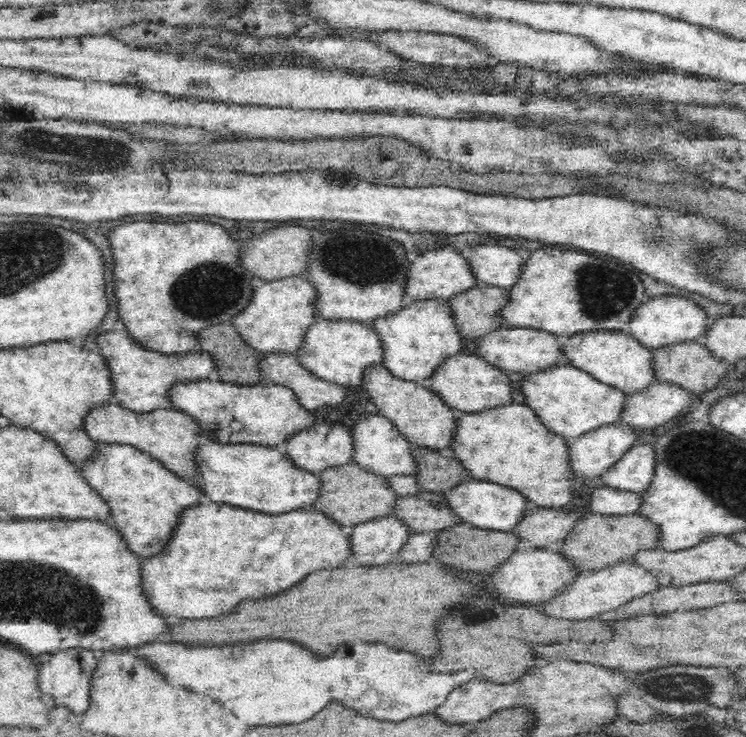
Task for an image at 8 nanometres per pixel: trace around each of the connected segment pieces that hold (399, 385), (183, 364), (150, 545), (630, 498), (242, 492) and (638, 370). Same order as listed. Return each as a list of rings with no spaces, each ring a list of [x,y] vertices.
[[[380,362],[364,370],[361,386],[376,405],[376,413],[392,421],[392,424],[396,425],[400,434],[404,435],[411,445],[426,446],[443,453],[449,451],[457,422],[452,409],[424,383],[396,378],[386,369],[384,363]]]
[[[104,332],[96,340],[106,361],[112,381],[114,398],[120,406],[134,413],[148,413],[158,408],[171,408],[168,390],[178,382],[192,382],[213,377],[214,361],[210,353],[195,347],[190,352],[164,354],[146,350],[122,332]]]
[[[117,442],[97,446],[96,454],[78,464],[80,473],[108,505],[109,523],[122,540],[143,559],[160,554],[184,508],[198,504],[200,490],[192,482],[166,470],[162,463],[136,447]]]
[[[596,487],[590,498],[590,506],[596,514],[612,516],[618,514],[638,513],[641,493],[633,493],[613,489],[612,487]]]
[[[252,443],[200,444],[194,452],[194,463],[198,466],[198,478],[202,480],[202,492],[212,502],[232,504],[266,514],[282,514],[314,504],[320,494],[318,475],[296,466],[280,447]]]
[[[626,330],[578,332],[562,340],[561,350],[566,364],[583,370],[598,382],[613,386],[627,395],[640,392],[655,382],[652,351],[641,346]]]

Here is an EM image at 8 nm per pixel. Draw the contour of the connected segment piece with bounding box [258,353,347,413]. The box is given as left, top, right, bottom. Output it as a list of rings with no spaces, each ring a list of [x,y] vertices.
[[[267,353],[258,360],[258,370],[264,380],[292,390],[296,401],[311,413],[324,404],[338,406],[347,398],[345,387],[312,376],[293,353]]]

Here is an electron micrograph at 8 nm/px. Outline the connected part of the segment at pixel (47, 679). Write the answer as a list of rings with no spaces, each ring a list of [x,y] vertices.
[[[88,650],[58,651],[46,666],[40,668],[38,688],[56,700],[56,706],[66,706],[74,714],[84,714],[90,706],[90,680],[97,669],[97,660]]]

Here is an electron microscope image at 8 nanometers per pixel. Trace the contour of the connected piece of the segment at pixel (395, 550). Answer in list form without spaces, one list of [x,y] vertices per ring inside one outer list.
[[[394,514],[360,522],[347,532],[352,558],[364,566],[380,566],[396,561],[410,534],[408,527]]]

